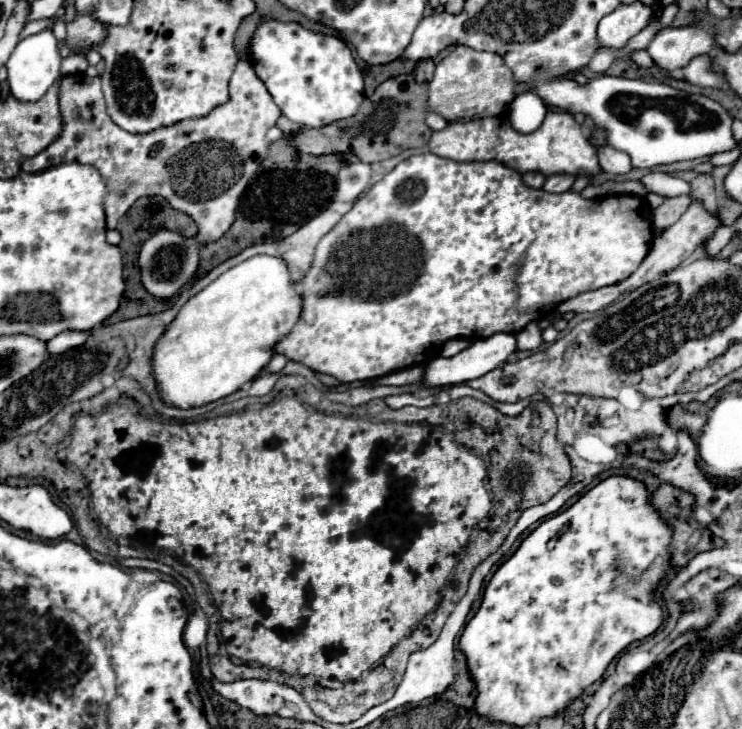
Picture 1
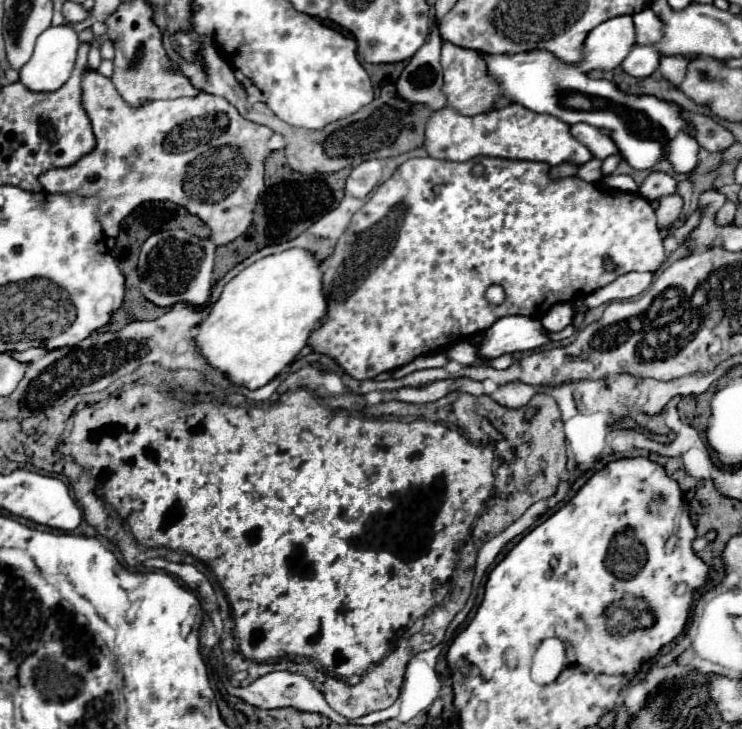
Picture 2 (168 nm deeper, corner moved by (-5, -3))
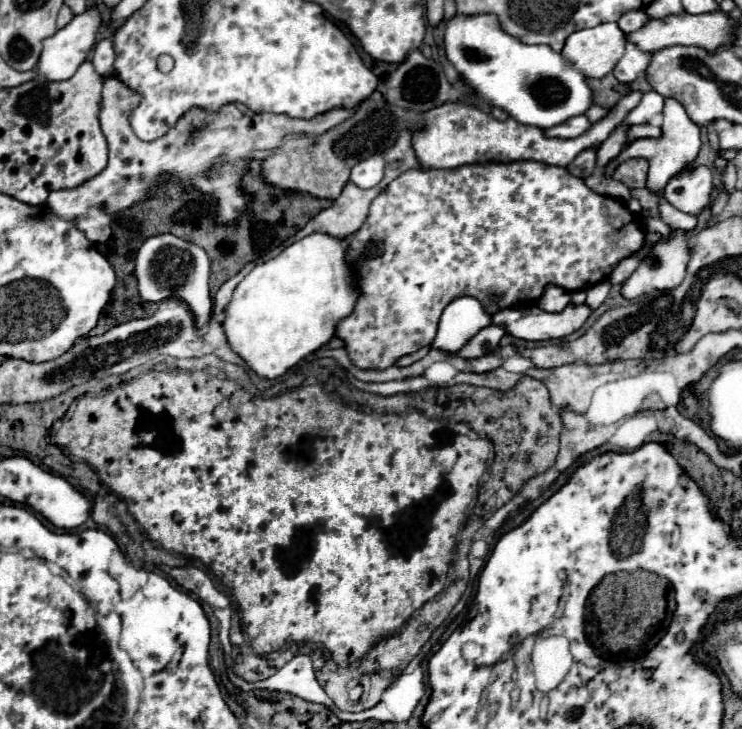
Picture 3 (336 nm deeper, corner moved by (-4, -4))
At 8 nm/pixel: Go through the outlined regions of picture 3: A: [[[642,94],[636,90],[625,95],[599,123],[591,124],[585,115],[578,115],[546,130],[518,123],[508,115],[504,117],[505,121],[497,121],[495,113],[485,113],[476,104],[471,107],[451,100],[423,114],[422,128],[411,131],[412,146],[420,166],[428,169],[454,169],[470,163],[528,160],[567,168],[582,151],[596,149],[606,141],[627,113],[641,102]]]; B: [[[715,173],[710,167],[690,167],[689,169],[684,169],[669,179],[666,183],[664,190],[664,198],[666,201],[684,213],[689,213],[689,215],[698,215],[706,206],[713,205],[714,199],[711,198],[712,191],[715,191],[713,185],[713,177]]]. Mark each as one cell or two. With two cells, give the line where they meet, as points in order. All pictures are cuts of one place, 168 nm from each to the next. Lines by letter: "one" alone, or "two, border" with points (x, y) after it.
A: two, border (592, 124), (583, 134), (572, 138), (554, 137), (547, 135), (544, 130)
B: one

